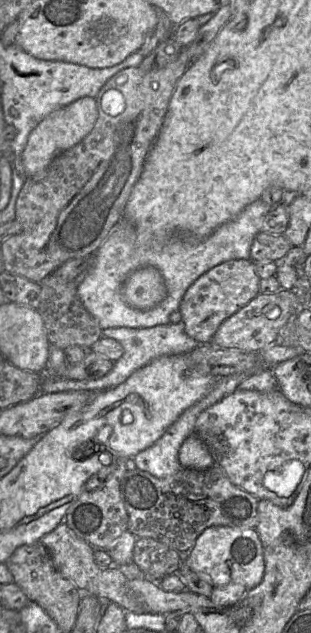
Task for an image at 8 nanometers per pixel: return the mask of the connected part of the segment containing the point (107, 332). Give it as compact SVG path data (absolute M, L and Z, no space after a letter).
M183 322L168 323L150 328L105 328L102 336L117 340L124 349L123 355L114 362L112 369L103 377L96 380L71 380L57 375L49 375L48 370L43 369L40 373L40 393L57 393L65 391L105 391L125 382L134 372L141 369L152 359L167 355L181 355L195 349L200 343L191 338L185 332Z

